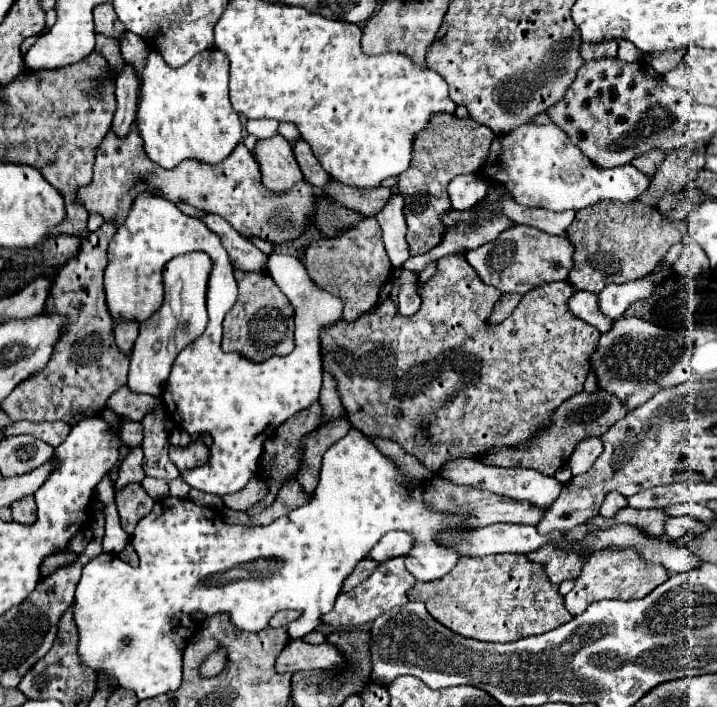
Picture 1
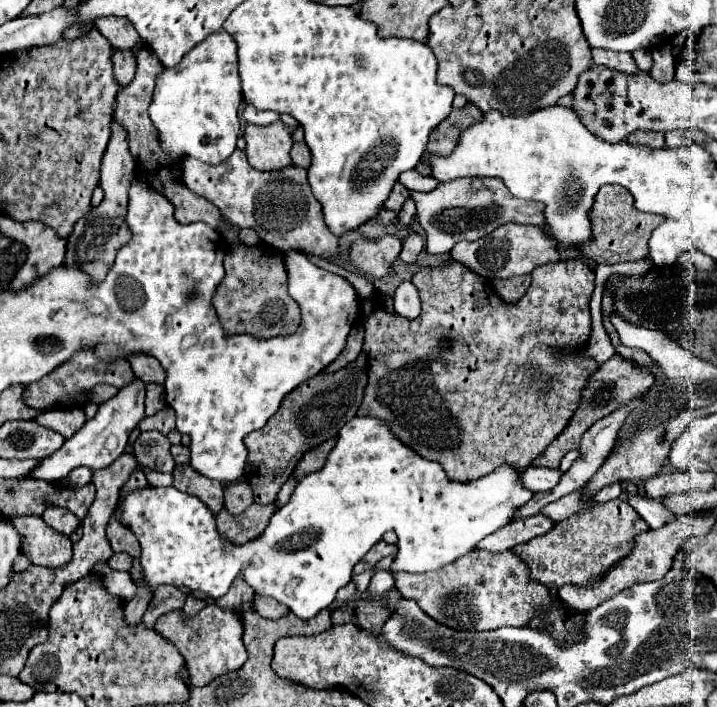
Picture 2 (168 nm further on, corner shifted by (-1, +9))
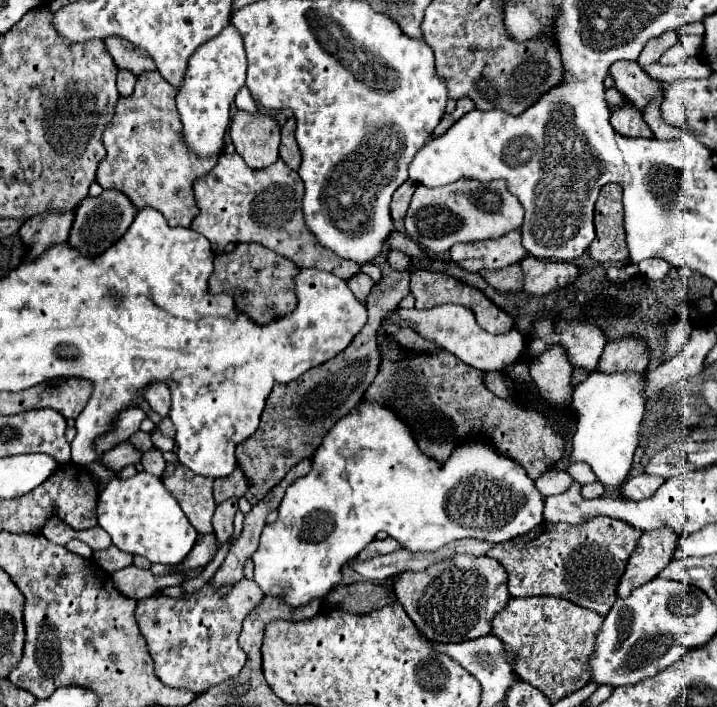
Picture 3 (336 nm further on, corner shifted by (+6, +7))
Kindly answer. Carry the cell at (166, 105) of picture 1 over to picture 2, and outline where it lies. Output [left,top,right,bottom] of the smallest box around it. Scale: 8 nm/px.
[149,30,241,164]

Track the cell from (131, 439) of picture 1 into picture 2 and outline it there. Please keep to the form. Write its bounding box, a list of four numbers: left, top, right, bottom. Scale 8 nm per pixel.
[139,408,175,434]

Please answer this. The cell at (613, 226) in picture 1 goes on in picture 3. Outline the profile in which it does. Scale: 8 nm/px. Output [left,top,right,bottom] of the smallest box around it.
[590,184,628,262]

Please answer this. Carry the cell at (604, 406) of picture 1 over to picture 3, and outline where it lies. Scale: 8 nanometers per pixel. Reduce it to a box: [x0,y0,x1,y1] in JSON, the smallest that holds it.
[598,336,650,374]

